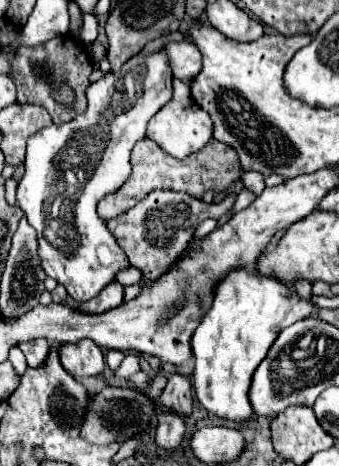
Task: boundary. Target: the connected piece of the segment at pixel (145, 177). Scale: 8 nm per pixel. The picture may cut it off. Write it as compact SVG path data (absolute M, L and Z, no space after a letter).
M144 138L144 140L140 140L134 146L130 162L132 162L132 174L130 174L130 178L118 188L118 192L106 194L98 202L98 214L100 214L102 220L110 220L110 218L126 212L138 200L142 200L146 196L146 192L152 192L156 188L184 190L184 192L188 192L188 194L192 194L196 198L202 198L202 194L208 188L216 188L216 192L230 188L230 184L236 182L238 176L242 174L240 160L238 160L238 154L234 152L234 148L222 144L222 142L214 140L214 138L200 152L194 152L194 154L186 156L184 160L168 156L156 142Z

